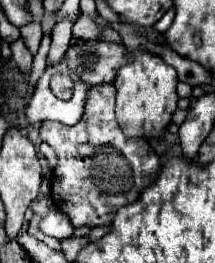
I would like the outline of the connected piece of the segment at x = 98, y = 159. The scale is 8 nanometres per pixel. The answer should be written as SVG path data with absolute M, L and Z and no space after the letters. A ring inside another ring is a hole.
M112 84L94 86L90 90L84 118L76 126L64 126L58 122L46 122L40 126L40 138L58 154L58 166L52 178L52 200L64 214L68 214L76 228L110 226L116 210L136 200L136 186L140 186L140 182L146 186L142 176L148 174L154 178L160 172L160 158L150 144L146 140L128 140L122 130L118 130L114 98L116 88ZM92 138L96 146L94 154L88 156L86 152L92 152Z

